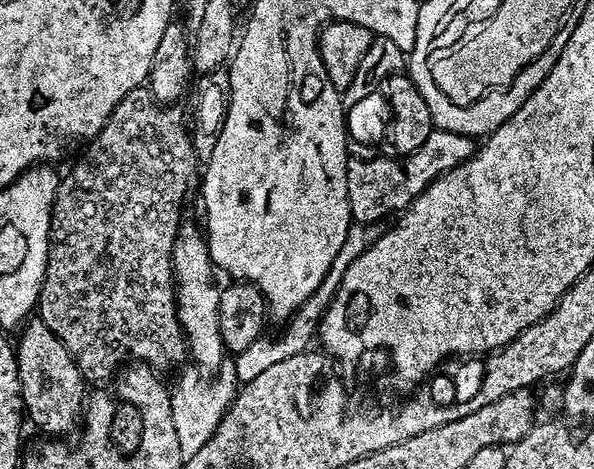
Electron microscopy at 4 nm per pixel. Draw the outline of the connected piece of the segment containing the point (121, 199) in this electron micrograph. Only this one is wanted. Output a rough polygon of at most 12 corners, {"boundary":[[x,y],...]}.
{"boundary":[[138,85],[54,193],[37,315],[84,378],[189,357],[201,163]]}

